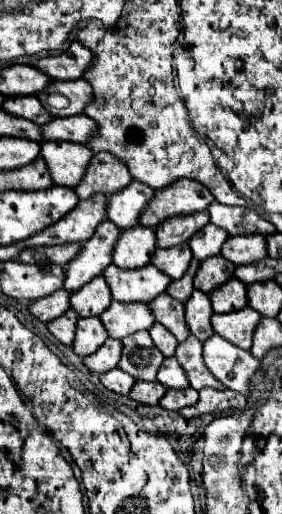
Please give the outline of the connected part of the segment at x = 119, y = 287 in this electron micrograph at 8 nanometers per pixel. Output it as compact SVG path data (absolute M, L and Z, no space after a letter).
M109 264L103 270L103 276L107 280L113 300L117 302L151 302L171 284L171 278L167 278L151 264L137 270L123 270L115 264Z

